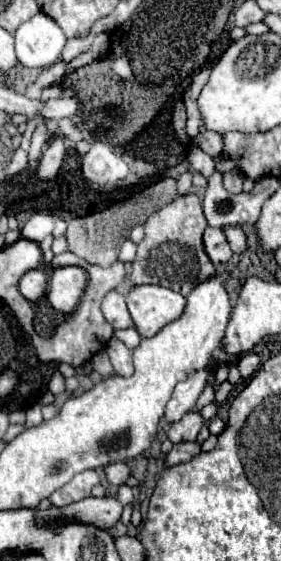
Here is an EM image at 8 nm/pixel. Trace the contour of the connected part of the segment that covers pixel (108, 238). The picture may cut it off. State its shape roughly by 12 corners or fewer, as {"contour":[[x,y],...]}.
{"contour":[[165,177],[135,197],[71,219],[69,251],[99,267],[117,261],[135,225],[177,197]]}

